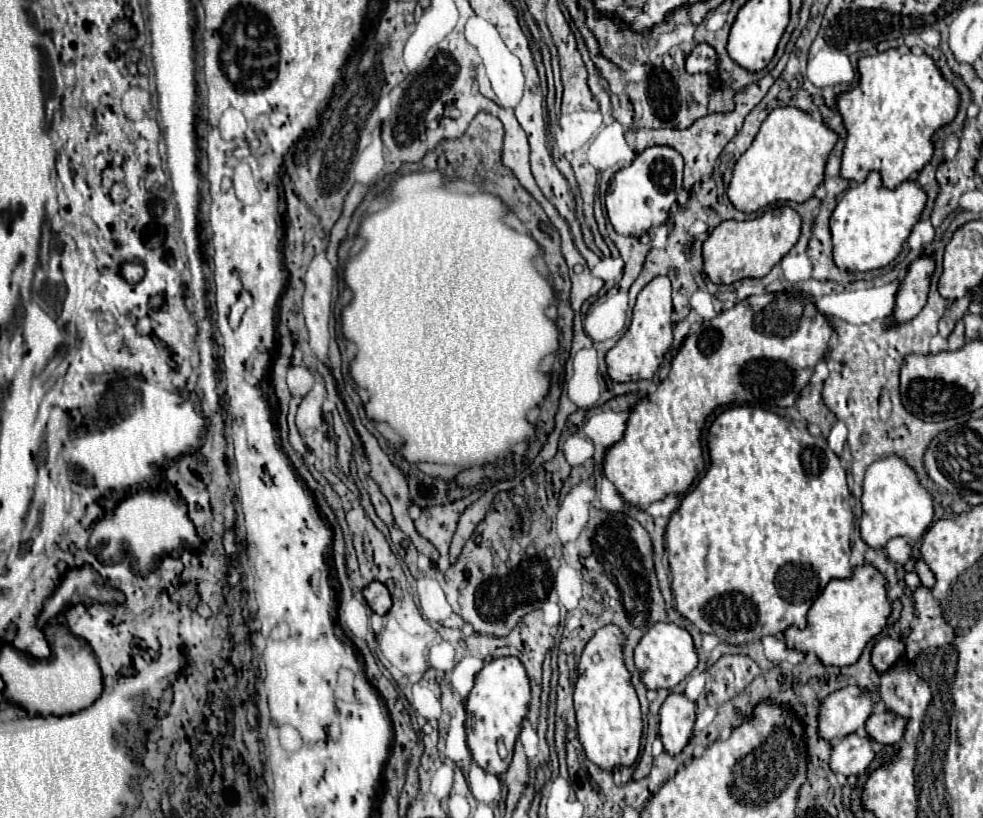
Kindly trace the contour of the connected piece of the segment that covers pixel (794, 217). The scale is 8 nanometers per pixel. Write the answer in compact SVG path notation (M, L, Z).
M777 206L753 220L725 220L703 242L703 270L713 284L733 284L743 278L763 278L799 240L799 214Z

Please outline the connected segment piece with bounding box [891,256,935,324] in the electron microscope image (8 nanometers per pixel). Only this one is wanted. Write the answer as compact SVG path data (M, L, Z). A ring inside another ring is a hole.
M921 256L909 266L907 276L903 278L903 282L897 290L897 296L895 296L891 324L897 324L897 322L905 324L911 318L915 318L915 314L919 314L919 310L927 302L929 278L931 278L933 270L935 270L935 262L931 256Z

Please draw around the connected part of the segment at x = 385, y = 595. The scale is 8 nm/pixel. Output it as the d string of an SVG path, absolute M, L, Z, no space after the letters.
M371 582L371 584L363 590L363 596L365 596L369 608L371 608L375 614L379 614L379 616L383 616L383 614L391 608L389 590L387 590L381 582Z

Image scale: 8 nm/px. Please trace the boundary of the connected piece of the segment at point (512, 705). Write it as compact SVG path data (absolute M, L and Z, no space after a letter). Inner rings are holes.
M495 658L487 662L475 676L473 690L467 696L465 704L465 732L467 732L467 746L473 760L489 774L503 774L509 766L509 758L513 756L513 744L519 736L521 722L527 716L529 706L529 682L523 670L523 664L517 658ZM503 738L507 748L507 758L499 758L497 754L497 740Z

